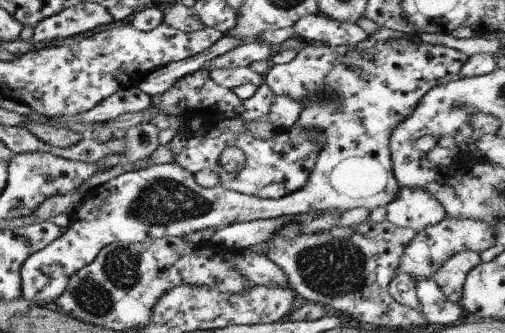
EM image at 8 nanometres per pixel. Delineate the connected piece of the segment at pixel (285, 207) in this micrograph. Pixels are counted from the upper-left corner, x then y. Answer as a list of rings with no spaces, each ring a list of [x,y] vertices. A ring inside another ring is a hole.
[[[385,26],[374,34],[368,35],[357,46],[335,46],[310,44],[297,52],[297,56],[288,63],[271,64],[266,73],[267,86],[276,96],[287,96],[301,104],[302,120],[311,125],[321,126],[325,134],[325,146],[318,154],[317,162],[301,190],[280,199],[262,199],[235,192],[221,185],[203,188],[195,182],[195,175],[175,163],[157,164],[136,171],[125,172],[111,178],[95,189],[95,204],[91,204],[89,214],[70,214],[70,223],[65,232],[35,254],[31,254],[20,270],[22,296],[38,305],[50,306],[65,292],[69,278],[79,272],[83,266],[91,264],[102,248],[115,242],[139,243],[157,238],[187,236],[190,232],[199,232],[207,228],[222,228],[232,223],[241,223],[257,219],[274,219],[281,216],[297,216],[305,212],[348,211],[354,208],[366,208],[372,211],[377,206],[387,206],[397,198],[399,183],[393,174],[389,148],[391,133],[405,118],[411,116],[415,106],[434,86],[453,82],[459,77],[462,66],[468,56],[459,50],[447,46],[432,45],[423,42],[418,33],[403,34]],[[315,94],[331,94],[335,100],[319,102],[311,100]]]

